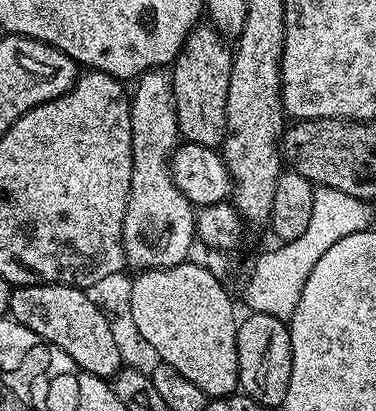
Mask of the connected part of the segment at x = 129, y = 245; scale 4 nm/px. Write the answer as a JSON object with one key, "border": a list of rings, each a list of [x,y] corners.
{"border":[[[150,69],[148,73],[141,74],[136,85],[137,90],[132,90],[129,102],[133,170],[131,191],[127,199],[127,215],[123,215],[123,251],[126,262],[130,266],[134,265],[134,270],[166,269],[172,265],[184,265],[190,260],[189,252],[193,249],[193,241],[195,245],[197,218],[195,206],[189,202],[187,195],[183,195],[183,191],[179,191],[173,178],[171,162],[179,144],[179,134],[170,74],[161,69]]]}

